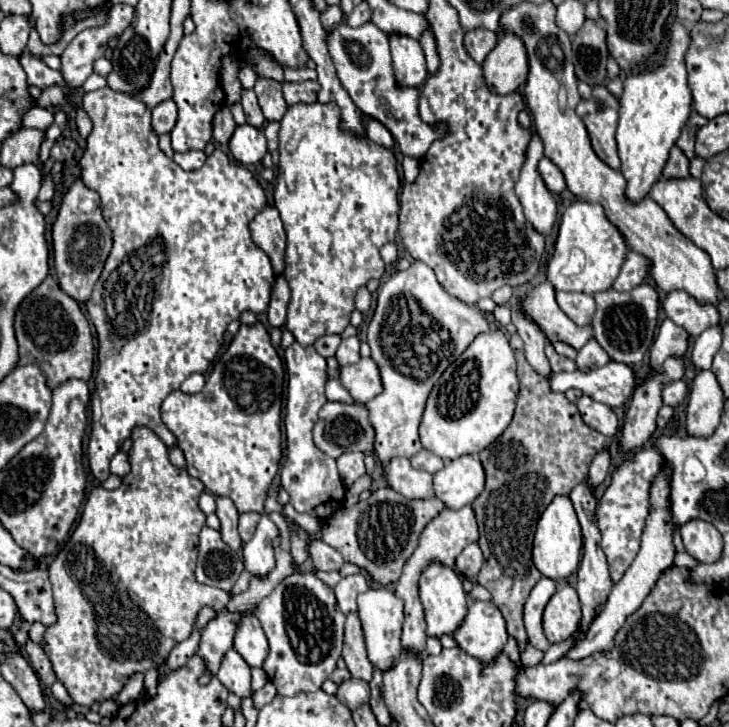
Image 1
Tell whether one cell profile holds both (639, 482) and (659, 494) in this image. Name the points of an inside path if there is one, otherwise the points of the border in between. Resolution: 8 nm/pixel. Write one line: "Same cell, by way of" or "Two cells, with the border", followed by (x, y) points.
Two cells, with the border (643, 530), (649, 510), (651, 509), (649, 492), (653, 480), (655, 480), (655, 476), (659, 473), (661, 464), (663, 464), (663, 460)

